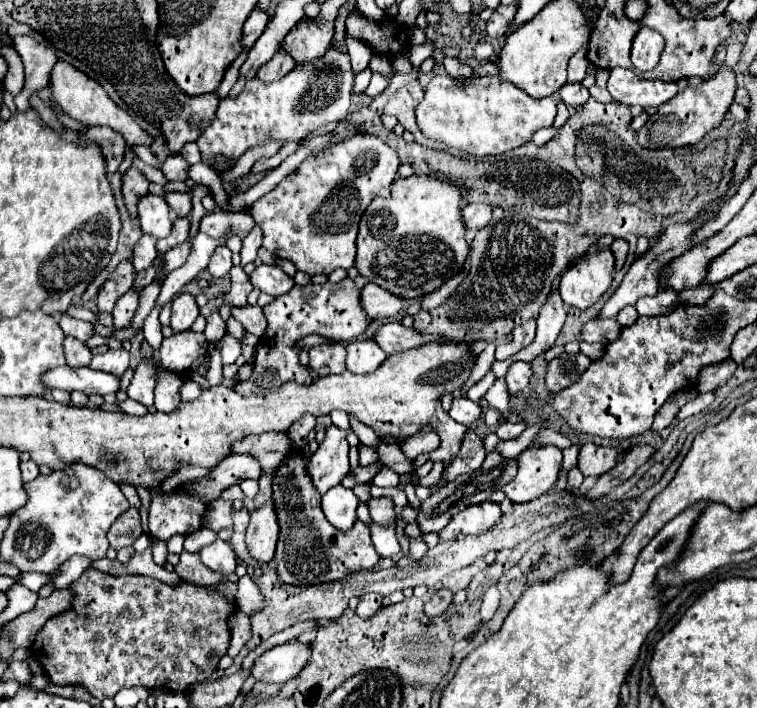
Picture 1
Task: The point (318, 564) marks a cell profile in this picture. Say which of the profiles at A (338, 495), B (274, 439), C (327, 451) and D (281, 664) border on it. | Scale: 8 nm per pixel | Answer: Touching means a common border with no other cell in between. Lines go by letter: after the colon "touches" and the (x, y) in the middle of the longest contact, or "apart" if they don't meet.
A: touches (330, 522)
B: touches (283, 463)
C: touches (311, 480)
D: apart

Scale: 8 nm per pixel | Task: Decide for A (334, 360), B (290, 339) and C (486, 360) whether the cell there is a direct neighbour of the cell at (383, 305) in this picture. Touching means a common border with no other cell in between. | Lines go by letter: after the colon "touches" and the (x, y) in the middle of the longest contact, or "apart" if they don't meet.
A: apart
B: touches (363, 308)
C: apart

